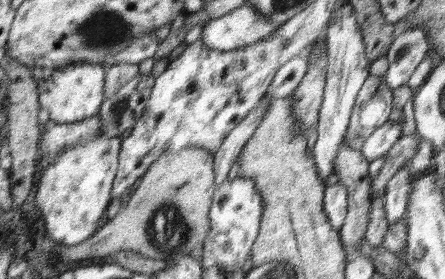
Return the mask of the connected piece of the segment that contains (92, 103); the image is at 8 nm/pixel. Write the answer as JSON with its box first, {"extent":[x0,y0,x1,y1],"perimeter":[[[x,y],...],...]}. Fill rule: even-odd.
{"extent":[41,63,105,124],"perimeter":[[[79,63],[54,69],[49,80],[41,86],[42,111],[49,113],[49,124],[69,124],[93,118],[103,101],[103,79],[105,71],[101,64]]]}

